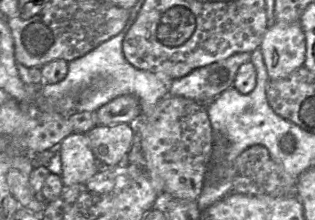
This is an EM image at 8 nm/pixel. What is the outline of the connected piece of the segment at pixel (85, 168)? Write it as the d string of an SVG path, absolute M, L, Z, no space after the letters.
M72 133L58 146L64 187L88 182L102 168L91 151L84 133Z

